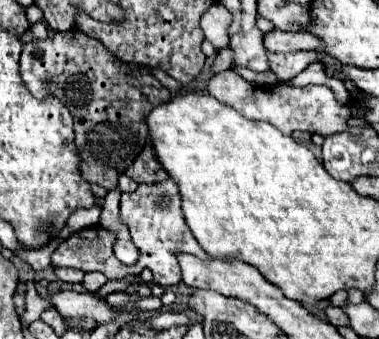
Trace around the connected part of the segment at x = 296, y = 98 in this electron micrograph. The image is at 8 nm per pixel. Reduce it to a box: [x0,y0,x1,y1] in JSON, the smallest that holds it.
[207,70,363,136]

